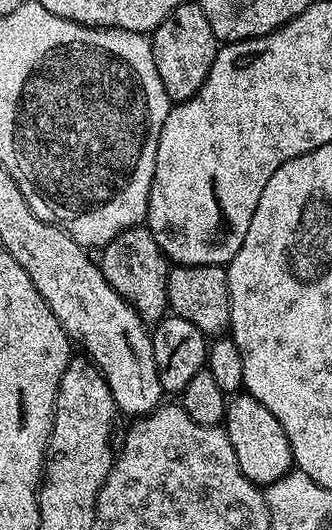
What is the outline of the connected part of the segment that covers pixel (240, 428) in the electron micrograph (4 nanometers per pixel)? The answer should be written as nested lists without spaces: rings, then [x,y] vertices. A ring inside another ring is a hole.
[[[247,392],[235,395],[228,403],[222,426],[228,431],[230,444],[234,444],[234,456],[238,456],[238,468],[242,468],[242,476],[246,476],[246,480],[255,486],[267,488],[293,469],[290,440],[286,432],[282,432],[282,424],[278,424],[274,415],[262,408],[254,396]]]

